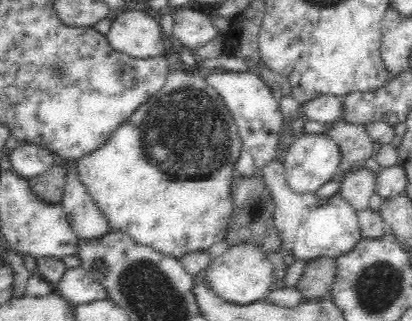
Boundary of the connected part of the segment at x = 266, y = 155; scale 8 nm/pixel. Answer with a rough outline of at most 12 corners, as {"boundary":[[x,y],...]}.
{"boundary":[[218,71],[207,81],[235,118],[261,169],[277,159],[285,122],[256,73]]}

